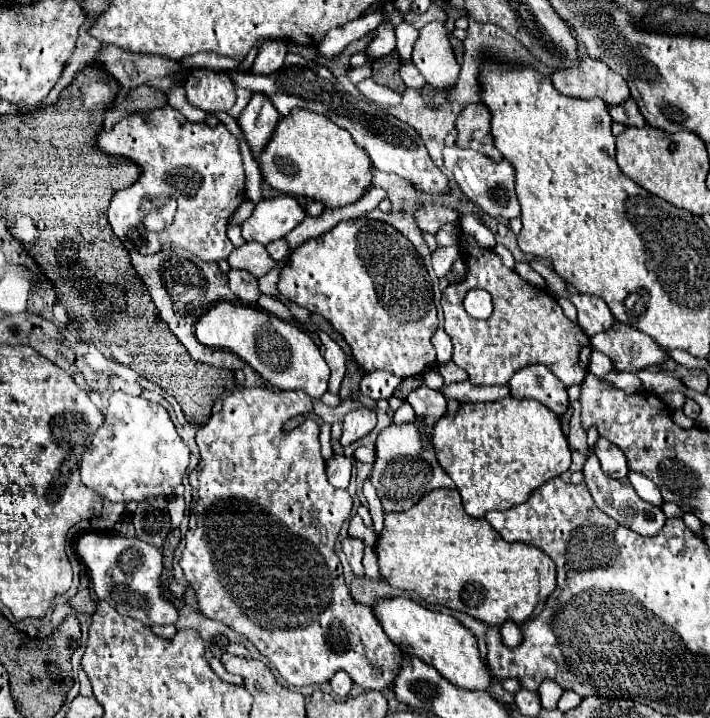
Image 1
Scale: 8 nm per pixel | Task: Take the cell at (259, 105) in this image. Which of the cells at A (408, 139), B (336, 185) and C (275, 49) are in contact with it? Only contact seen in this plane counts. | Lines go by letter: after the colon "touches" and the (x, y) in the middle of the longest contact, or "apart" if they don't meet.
A: touches (270, 102)
B: touches (270, 140)
C: apart

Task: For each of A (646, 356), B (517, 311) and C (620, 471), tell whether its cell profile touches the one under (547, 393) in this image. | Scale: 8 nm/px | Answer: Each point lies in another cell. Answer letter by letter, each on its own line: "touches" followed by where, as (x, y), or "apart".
A: apart
B: touches (542, 365)
C: apart

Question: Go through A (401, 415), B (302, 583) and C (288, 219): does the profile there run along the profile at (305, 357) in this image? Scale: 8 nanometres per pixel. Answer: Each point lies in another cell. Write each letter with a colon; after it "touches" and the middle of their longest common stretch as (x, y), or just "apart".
A: apart
B: touches (289, 389)
C: apart

